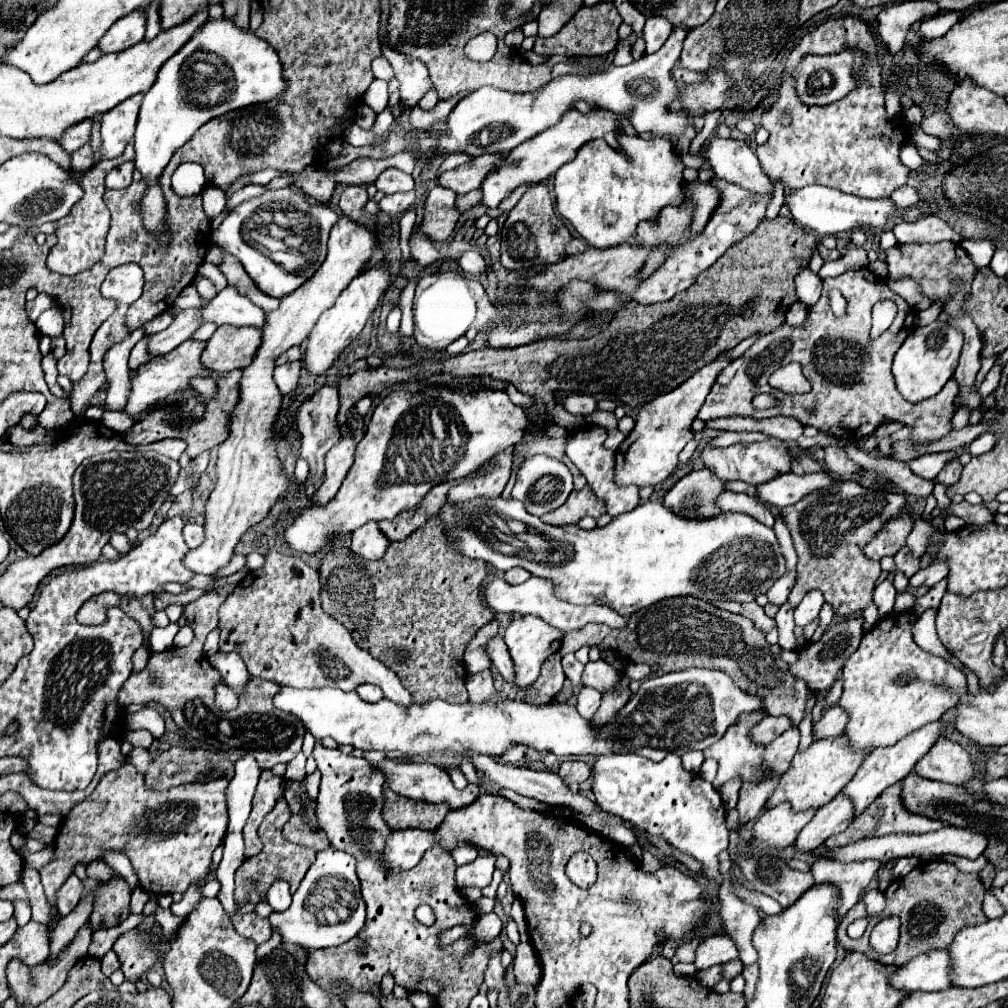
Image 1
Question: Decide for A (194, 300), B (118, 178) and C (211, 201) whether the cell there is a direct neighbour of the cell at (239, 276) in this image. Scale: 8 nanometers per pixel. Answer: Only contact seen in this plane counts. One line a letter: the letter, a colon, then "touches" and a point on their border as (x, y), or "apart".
A: apart
B: apart
C: apart

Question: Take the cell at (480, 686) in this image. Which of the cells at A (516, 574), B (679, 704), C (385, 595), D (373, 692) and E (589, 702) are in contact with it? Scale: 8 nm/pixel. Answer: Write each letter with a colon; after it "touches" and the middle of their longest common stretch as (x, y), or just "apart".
A: apart
B: touches (485, 701)
C: touches (466, 688)
D: apart
E: apart

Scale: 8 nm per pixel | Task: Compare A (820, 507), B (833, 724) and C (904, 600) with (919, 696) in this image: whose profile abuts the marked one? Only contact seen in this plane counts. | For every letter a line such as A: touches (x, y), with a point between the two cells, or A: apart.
A: touches (872, 627)
B: touches (847, 712)
C: touches (902, 611)

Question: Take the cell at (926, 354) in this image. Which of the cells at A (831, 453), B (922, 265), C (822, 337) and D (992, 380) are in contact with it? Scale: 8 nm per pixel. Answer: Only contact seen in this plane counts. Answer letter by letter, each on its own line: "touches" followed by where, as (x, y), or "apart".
A: apart
B: touches (961, 347)
C: touches (894, 380)
D: apart

